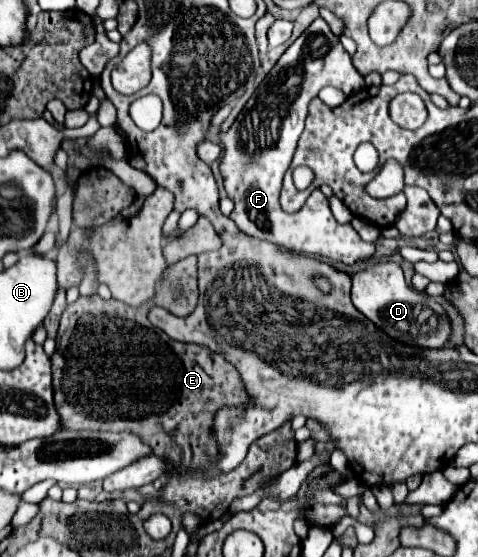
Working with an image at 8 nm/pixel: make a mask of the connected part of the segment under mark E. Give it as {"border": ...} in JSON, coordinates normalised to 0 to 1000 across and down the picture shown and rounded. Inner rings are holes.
{"border":[[[395,460],[395,463],[379,467],[379,470],[370,470],[366,478],[358,478],[358,481],[349,485],[349,492],[341,496],[341,503],[328,506],[328,528],[324,528],[324,535],[320,535],[316,542],[291,549],[291,553],[274,553],[274,549],[266,549],[266,546],[257,546],[257,542],[245,542],[245,539],[211,539],[203,528],[190,531],[190,535],[165,535],[157,546],[140,549],[140,557],[136,557],[132,567],[128,567],[123,600],[119,600],[119,610],[115,610],[115,614],[119,614],[119,628],[115,628],[111,643],[107,643],[107,654],[111,654],[111,700],[115,700],[115,729],[119,729],[119,740],[123,740],[128,758],[136,761],[140,772],[228,772],[228,776],[266,772],[266,776],[291,779],[291,783],[320,804],[320,811],[333,815],[333,819],[341,822],[341,829],[349,833],[349,851],[354,851],[358,858],[354,858],[354,865],[345,869],[345,876],[404,876],[404,901],[441,901],[441,934],[458,934],[458,930],[467,930],[471,919],[479,916],[483,898],[487,898],[492,890],[504,890],[504,887],[508,887],[508,873],[513,873],[513,865],[517,865],[525,855],[538,855],[538,865],[546,865],[546,862],[559,862],[559,858],[567,858],[567,855],[579,855],[579,847],[596,847],[600,840],[609,840],[609,837],[617,833],[617,822],[621,822],[621,790],[617,790],[617,776],[613,776],[613,768],[609,768],[609,750],[605,750],[596,761],[588,761],[588,768],[579,768],[579,772],[571,772],[571,776],[546,783],[546,786],[521,804],[521,815],[513,819],[513,826],[508,826],[496,840],[487,840],[483,847],[471,847],[471,851],[454,851],[454,855],[446,855],[446,858],[433,858],[433,855],[429,855],[429,840],[446,840],[446,837],[454,833],[454,822],[458,822],[458,797],[454,797],[450,779],[446,779],[446,754],[450,754],[454,736],[462,736],[467,729],[513,729],[513,725],[525,722],[525,711],[521,711],[521,704],[513,700],[513,689],[508,689],[504,671],[496,668],[496,661],[487,661],[487,654],[479,654],[462,636],[441,632],[437,625],[429,625],[429,621],[421,621],[421,618],[366,614],[366,610],[358,610],[341,592],[324,589],[324,585],[312,578],[312,571],[308,571],[308,560],[312,560],[312,553],[320,553],[320,549],[337,549],[337,553],[345,553],[349,560],[358,560],[358,564],[366,564],[366,567],[395,567],[395,564],[404,560],[404,553],[412,549],[412,539],[416,539],[416,521],[412,521],[412,463],[408,463],[408,460]],[[358,506],[370,506],[370,510],[383,513],[383,524],[387,524],[387,528],[379,531],[374,542],[366,542],[366,539],[358,535],[358,528],[354,528]],[[441,797],[454,797],[454,815],[437,822],[437,819],[425,815],[425,804],[441,804]]]}

